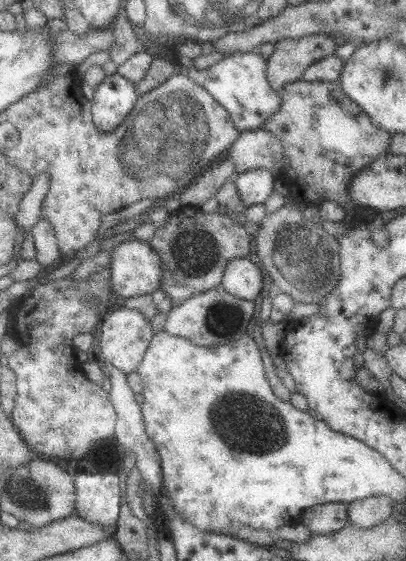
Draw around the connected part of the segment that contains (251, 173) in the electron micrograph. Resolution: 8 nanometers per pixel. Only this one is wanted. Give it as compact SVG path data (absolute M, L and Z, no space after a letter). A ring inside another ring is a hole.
M266 169L242 171L234 176L237 193L246 206L265 203L273 192L276 177Z

